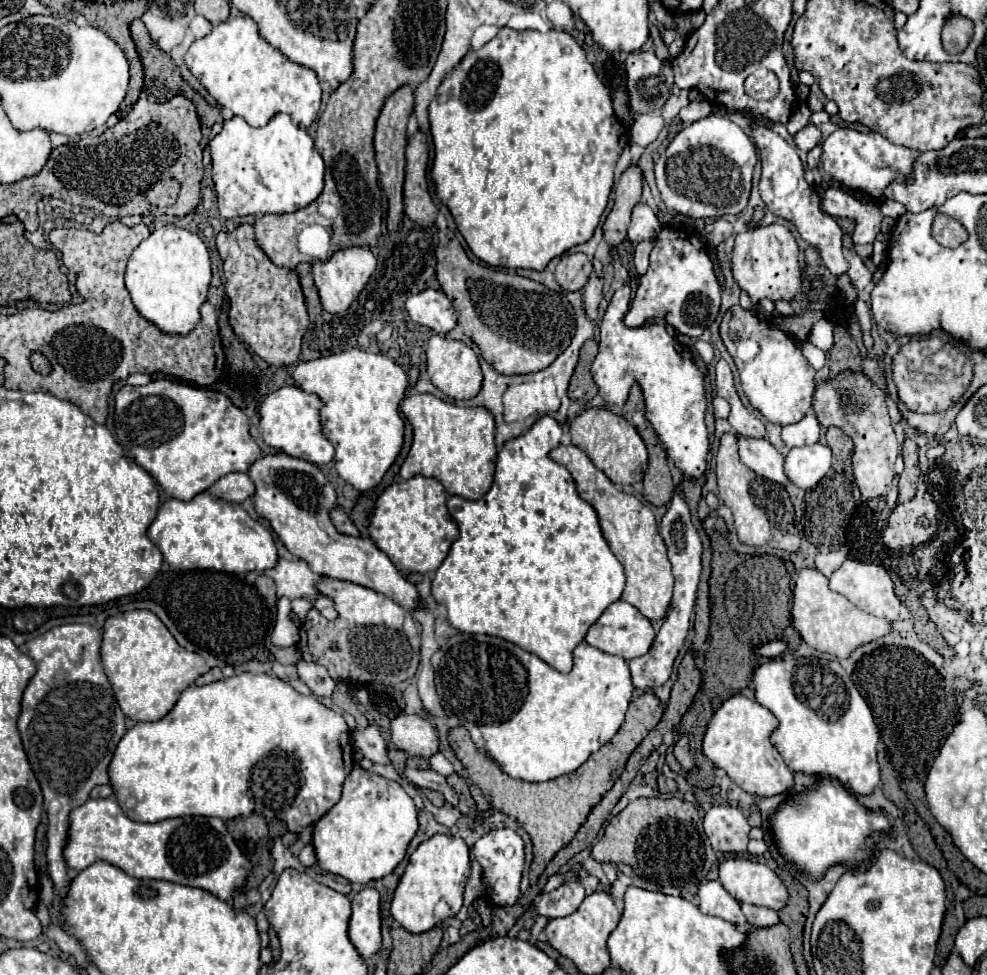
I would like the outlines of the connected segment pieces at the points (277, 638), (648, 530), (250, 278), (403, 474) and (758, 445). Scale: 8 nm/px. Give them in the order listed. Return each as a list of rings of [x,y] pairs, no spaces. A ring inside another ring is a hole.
[[[280,598],[278,600],[278,620],[276,620],[276,626],[274,626],[274,632],[272,632],[272,642],[278,648],[294,646],[300,640],[298,628],[290,620],[290,612],[292,612],[290,600],[288,598]]]
[[[558,446],[550,452],[550,458],[558,464],[564,464],[568,472],[572,474],[580,498],[584,498],[588,504],[594,506],[600,518],[600,528],[604,532],[606,542],[610,544],[612,552],[620,560],[626,572],[626,590],[622,594],[622,600],[636,606],[648,620],[658,622],[664,620],[670,604],[672,604],[672,588],[674,588],[674,576],[668,564],[666,544],[662,536],[658,534],[658,526],[654,520],[654,514],[648,506],[644,506],[638,498],[632,494],[626,494],[618,490],[602,470],[598,470],[590,458],[576,446]]]
[[[238,224],[234,232],[218,232],[218,254],[224,260],[226,292],[230,298],[230,324],[236,336],[262,360],[274,366],[292,366],[298,362],[302,336],[308,330],[308,314],[294,268],[282,268],[270,262],[256,244],[254,226]]]
[[[414,394],[402,400],[400,410],[414,430],[410,454],[398,472],[400,480],[416,474],[432,476],[444,484],[450,496],[456,494],[468,500],[478,500],[492,488],[498,450],[494,444],[494,420],[486,408],[460,408],[434,394]]]
[[[738,436],[738,440],[740,440],[740,460],[750,470],[776,484],[782,486],[790,484],[788,476],[784,474],[784,456],[768,440],[752,440],[752,438],[748,440],[742,436]]]

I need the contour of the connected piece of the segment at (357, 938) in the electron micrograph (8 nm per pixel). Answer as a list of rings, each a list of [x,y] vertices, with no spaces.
[[[366,886],[352,898],[348,936],[362,958],[370,958],[380,950],[380,894],[376,888]]]

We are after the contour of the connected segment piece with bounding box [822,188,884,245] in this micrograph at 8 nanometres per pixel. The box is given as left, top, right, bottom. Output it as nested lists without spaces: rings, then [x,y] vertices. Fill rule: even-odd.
[[[828,188],[822,198],[822,209],[833,217],[849,218],[856,221],[852,234],[854,244],[872,244],[880,232],[882,212],[876,202],[862,202],[840,188]]]

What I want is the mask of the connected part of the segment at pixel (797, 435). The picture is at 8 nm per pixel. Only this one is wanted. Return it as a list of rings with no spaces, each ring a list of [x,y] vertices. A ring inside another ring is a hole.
[[[814,412],[806,414],[800,422],[784,426],[782,428],[782,440],[786,442],[786,446],[794,448],[794,446],[810,446],[816,444],[820,440],[820,424],[814,416]]]

